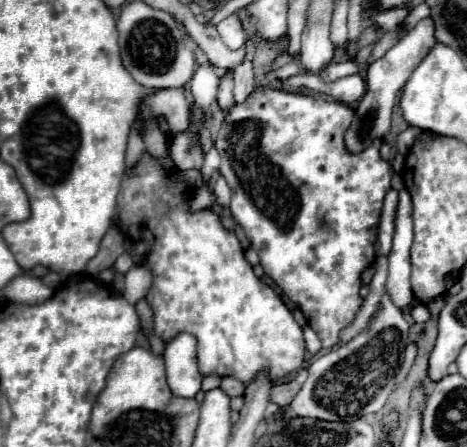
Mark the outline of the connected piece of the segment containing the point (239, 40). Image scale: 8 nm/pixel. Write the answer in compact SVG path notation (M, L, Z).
M226 17L216 29L218 29L224 45L230 49L238 49L246 43L246 33L244 33L240 17Z

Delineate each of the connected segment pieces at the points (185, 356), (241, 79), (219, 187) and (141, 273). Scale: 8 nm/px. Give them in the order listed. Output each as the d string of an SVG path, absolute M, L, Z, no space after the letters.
M180 333L170 343L166 343L164 365L168 387L174 397L192 399L200 391L202 375L196 365L196 339L188 333Z
M254 41L246 43L248 57L246 61L234 71L234 103L244 103L248 95L254 91L254 75L252 75L252 57L254 57Z
M218 177L216 185L214 185L214 193L218 197L218 205L228 205L230 203L230 187L226 185L226 181L222 177Z
M134 265L128 275L124 275L124 299L136 305L140 299L146 297L152 283L152 275L144 265Z

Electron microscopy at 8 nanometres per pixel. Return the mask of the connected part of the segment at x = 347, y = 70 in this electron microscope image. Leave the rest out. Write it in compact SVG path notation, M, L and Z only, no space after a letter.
M346 61L346 63L334 63L330 65L330 69L326 69L326 73L322 73L322 79L326 83L334 83L338 79L344 79L344 77L350 77L358 73L358 65L352 63L352 61Z

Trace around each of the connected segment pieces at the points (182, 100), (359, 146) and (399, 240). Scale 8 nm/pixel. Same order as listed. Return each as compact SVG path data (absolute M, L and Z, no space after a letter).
M162 89L144 101L142 129L150 117L164 115L174 133L182 133L190 127L190 103L182 89Z
M432 17L422 19L408 35L404 35L384 57L380 57L378 61L374 61L368 67L368 77L366 77L366 95L362 97L360 105L356 107L356 119L350 125L348 133L346 133L346 147L352 153L362 151L372 139L376 137L384 137L390 129L390 117L392 117L392 107L394 107L394 99L396 93L406 85L406 81L410 79L412 71L422 63L422 59L436 47L438 37L436 37L436 25L432 21Z
M406 189L400 191L400 201L398 201L398 211L396 211L396 233L394 233L394 243L392 251L388 255L390 269L388 269L388 281L386 281L386 291L390 297L394 297L394 305L398 305L404 311L412 311L412 283L410 283L410 249L414 241L414 229L412 229L412 201Z

